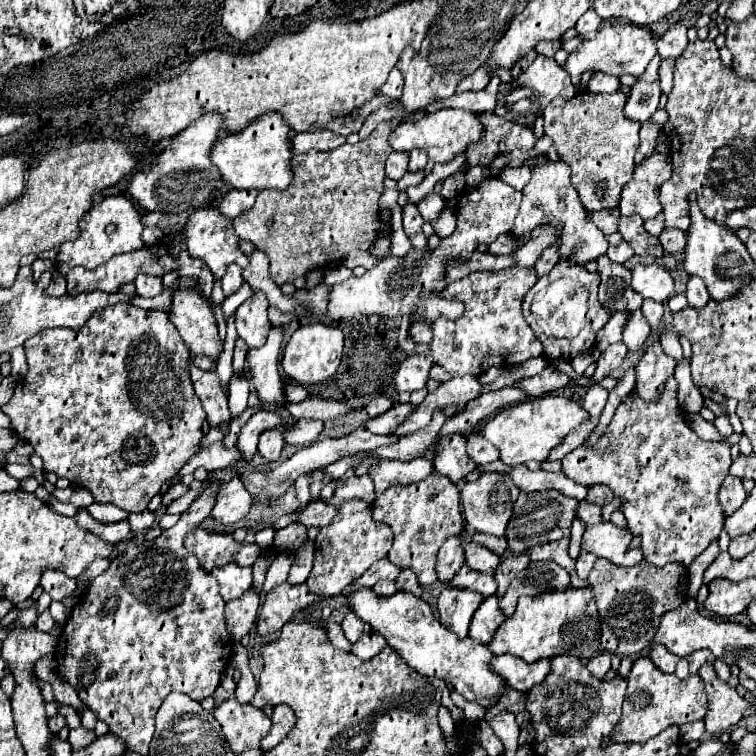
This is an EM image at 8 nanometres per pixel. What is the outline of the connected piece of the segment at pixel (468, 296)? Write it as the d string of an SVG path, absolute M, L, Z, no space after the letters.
M534 267L528 269L500 269L500 271L478 271L460 281L450 283L442 295L450 295L450 299L460 299L466 307L464 315L458 321L438 319L432 323L434 339L430 343L430 351L416 353L408 357L396 377L394 389L398 393L412 393L422 389L428 381L428 371L432 363L444 367L450 375L480 375L492 365L512 367L530 357L540 357L542 343L536 339L534 331L526 325L522 317L522 297L534 287L538 281Z

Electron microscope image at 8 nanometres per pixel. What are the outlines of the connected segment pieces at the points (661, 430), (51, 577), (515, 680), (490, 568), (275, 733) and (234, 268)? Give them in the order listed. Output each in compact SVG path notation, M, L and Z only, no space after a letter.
M668 381L662 397L654 403L640 401L632 391L616 409L612 423L606 433L592 449L574 449L562 459L564 475L580 485L608 485L614 495L624 501L620 509L628 521L628 529L634 535L642 537L644 559L650 565L664 567L666 563L682 563L690 565L694 557L698 557L722 531L724 513L718 499L720 485L728 477L728 469L732 463L730 445L726 441L702 441L684 419L684 411L676 399L676 381Z
M46 569L40 585L42 585L42 589L52 597L52 601L64 601L68 595L74 593L74 589L76 589L76 579L64 577L64 573L60 573L60 571Z
M502 655L492 659L492 669L496 669L496 673L502 673L502 677L508 677L508 685L512 685L512 689L528 691L548 677L550 661L550 657L544 657L534 663L526 663L514 655Z
M470 541L464 543L464 553L466 553L466 565L478 573L496 573L496 569L502 563L500 555Z
M276 705L272 713L272 731L268 733L268 737L264 737L264 745L260 745L262 751L270 751L280 741L284 741L288 731L294 729L294 723L296 723L296 717L292 709L288 705Z
M230 265L228 267L228 273L222 277L222 291L224 291L224 295L228 297L228 295L232 295L232 293L236 293L238 289L240 289L240 285L244 283L244 279L242 279L242 269L238 267L238 265Z

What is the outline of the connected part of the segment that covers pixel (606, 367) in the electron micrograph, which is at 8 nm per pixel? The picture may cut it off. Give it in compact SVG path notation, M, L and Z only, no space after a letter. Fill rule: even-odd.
M618 341L618 343L610 345L610 347L600 355L600 359L598 359L598 369L596 369L596 371L594 371L594 375L590 377L590 379L592 379L592 383L602 381L602 379L604 379L604 377L608 377L614 369L618 369L618 367L620 367L620 363L624 361L626 353L628 353L628 349L626 349L626 345L624 345L622 341Z

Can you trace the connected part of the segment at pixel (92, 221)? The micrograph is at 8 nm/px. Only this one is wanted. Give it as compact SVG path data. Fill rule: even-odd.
M116 195L116 197L108 197L104 201L100 201L98 205L94 205L88 215L82 219L82 235L76 241L68 241L60 247L60 253L56 257L58 269L60 273L66 273L70 267L82 265L84 269L96 269L98 265L104 265L110 257L120 255L120 253L132 253L136 249L144 247L142 241L142 213L136 209L136 205L126 199L124 195ZM116 223L118 231L114 235L108 235L104 229L106 225Z

